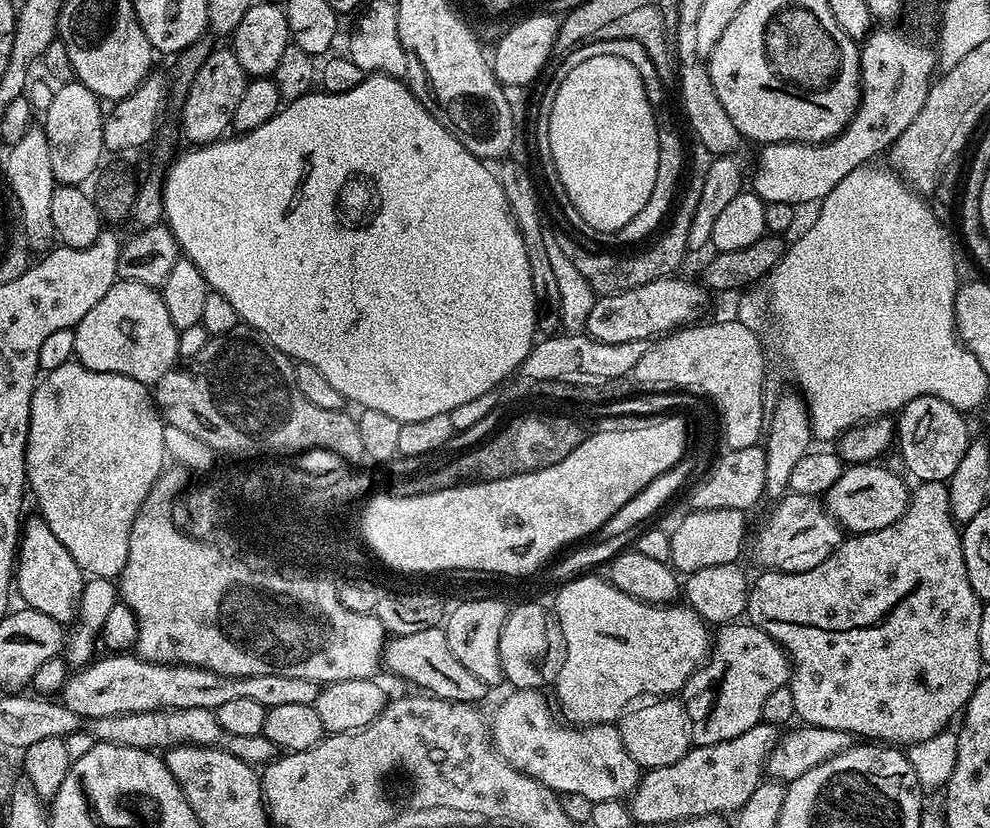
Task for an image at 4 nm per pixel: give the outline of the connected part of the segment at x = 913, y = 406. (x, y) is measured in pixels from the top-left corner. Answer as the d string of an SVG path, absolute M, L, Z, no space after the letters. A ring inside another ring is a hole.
M919 396L900 409L898 419L898 448L900 444L900 456L908 467L907 475L916 482L948 481L970 443L965 413L950 406L950 402L942 402L942 398Z

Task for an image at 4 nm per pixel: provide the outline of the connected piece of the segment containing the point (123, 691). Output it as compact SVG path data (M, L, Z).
M135 654L102 656L93 659L91 664L77 667L62 689L62 703L88 722L107 716L126 715L127 712L186 707L215 710L233 698L251 698L265 710L274 706L306 706L316 703L321 690L321 685L310 678L290 678L286 674L223 676L189 664L159 664Z

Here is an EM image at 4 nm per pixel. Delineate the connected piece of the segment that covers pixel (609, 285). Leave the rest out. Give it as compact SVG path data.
M680 220L680 224L669 223L666 230L668 232L661 231L655 237L655 240L657 239L656 245L653 248L646 249L641 256L611 256L608 250L583 248L576 239L563 230L557 231L556 236L560 249L563 249L566 257L574 262L575 269L582 274L583 278L586 278L594 292L600 296L615 296L617 292L625 292L631 288L642 286L646 282L659 280L661 276L673 275L668 268L675 273L676 270L672 267L672 264L675 264L679 269L685 263L684 255L689 255L690 252L688 247L688 235L690 234L688 220Z

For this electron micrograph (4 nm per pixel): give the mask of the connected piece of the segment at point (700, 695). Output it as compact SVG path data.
M733 622L717 627L708 659L696 669L682 689L684 709L696 746L714 746L746 734L762 721L762 706L769 694L785 687L792 665L784 648L770 634L750 622Z

